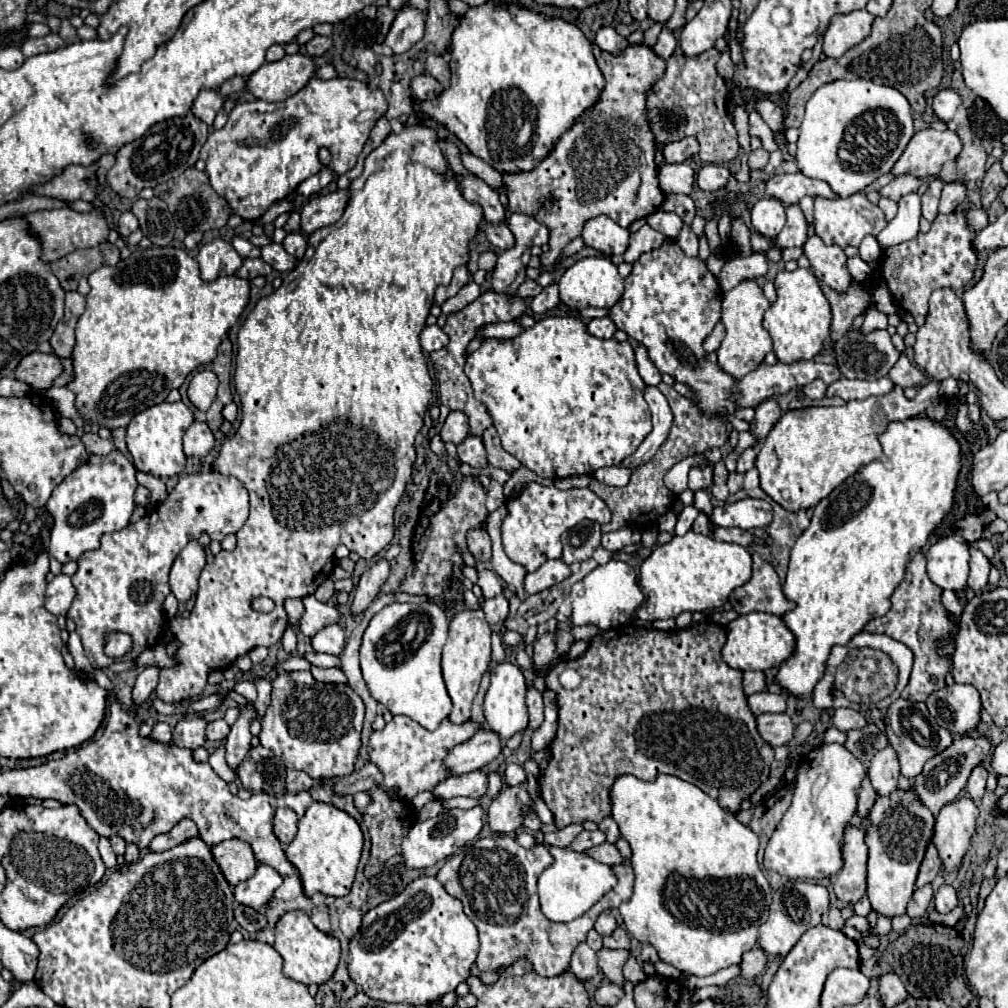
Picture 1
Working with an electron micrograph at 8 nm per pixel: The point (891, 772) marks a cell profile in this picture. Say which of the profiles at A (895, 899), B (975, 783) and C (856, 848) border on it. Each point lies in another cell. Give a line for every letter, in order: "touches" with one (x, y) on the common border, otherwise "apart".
A: touches (887, 795)
B: apart
C: apart

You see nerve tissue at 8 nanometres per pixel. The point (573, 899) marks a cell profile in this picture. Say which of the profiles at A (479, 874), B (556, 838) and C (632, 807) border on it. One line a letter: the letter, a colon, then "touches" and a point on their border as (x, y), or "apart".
A: touches (579, 915)
B: touches (557, 846)
C: apart

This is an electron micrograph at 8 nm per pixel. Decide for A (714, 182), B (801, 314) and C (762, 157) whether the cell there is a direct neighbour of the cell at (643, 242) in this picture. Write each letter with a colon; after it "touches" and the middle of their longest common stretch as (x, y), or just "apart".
A: apart
B: apart
C: apart

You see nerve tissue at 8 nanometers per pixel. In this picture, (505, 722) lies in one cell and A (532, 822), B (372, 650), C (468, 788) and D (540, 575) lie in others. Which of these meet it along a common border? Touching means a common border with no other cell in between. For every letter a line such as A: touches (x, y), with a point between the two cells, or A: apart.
A: apart
B: apart
C: apart
D: apart

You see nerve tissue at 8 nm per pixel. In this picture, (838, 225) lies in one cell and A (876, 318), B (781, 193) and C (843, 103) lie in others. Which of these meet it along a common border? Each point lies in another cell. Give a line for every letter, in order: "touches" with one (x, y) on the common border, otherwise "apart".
A: apart
B: touches (825, 197)
C: touches (849, 195)

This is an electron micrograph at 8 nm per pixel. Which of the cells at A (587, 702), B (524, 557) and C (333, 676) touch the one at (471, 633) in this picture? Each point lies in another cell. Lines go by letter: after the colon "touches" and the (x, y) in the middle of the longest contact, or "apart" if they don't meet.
A: apart
B: apart
C: apart

